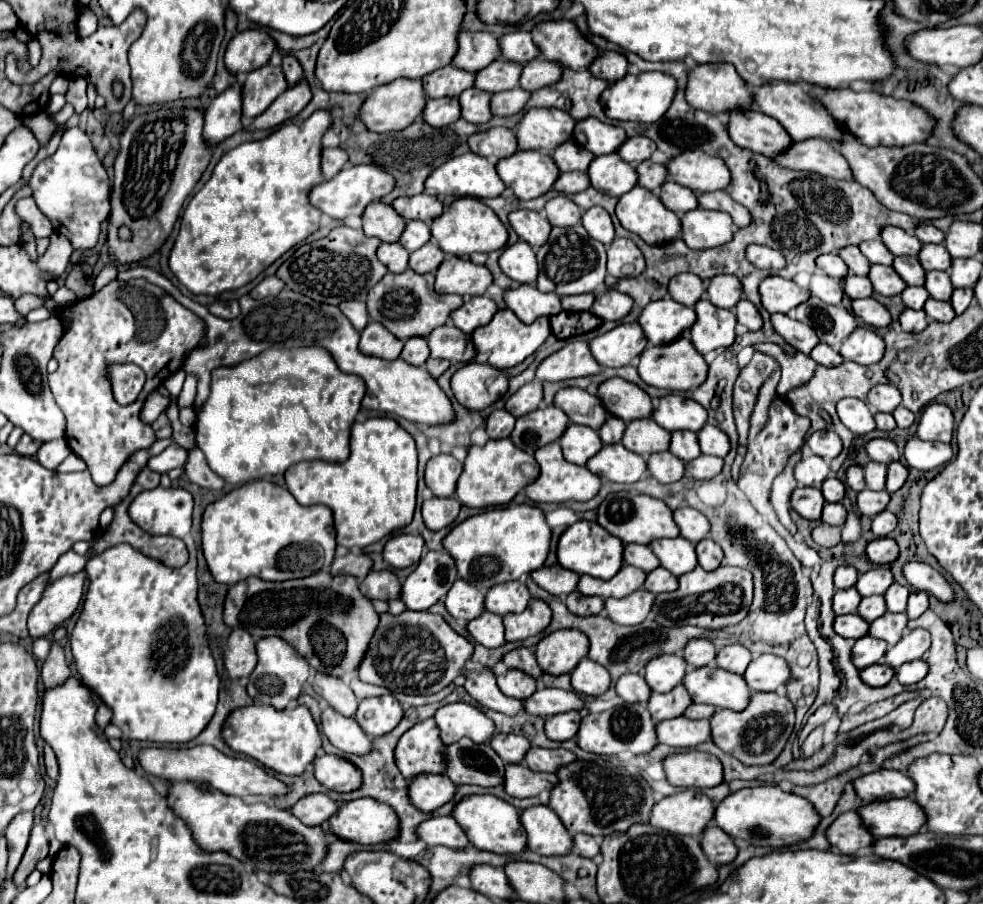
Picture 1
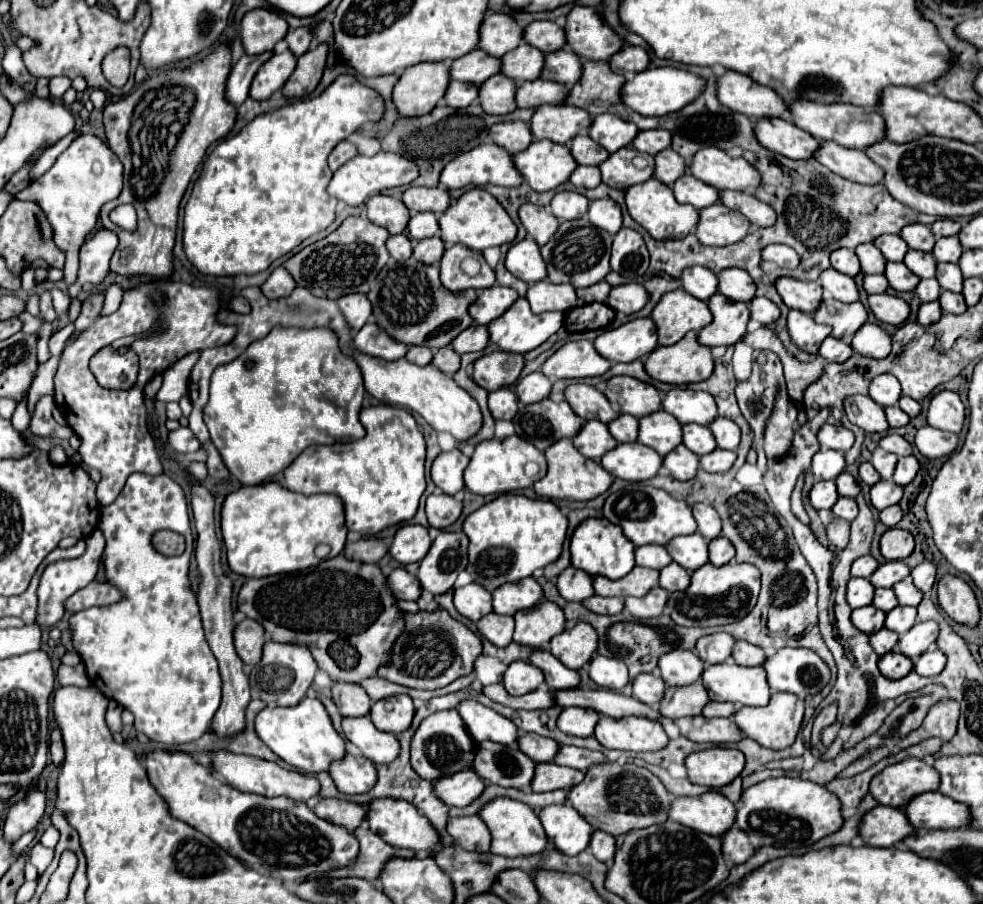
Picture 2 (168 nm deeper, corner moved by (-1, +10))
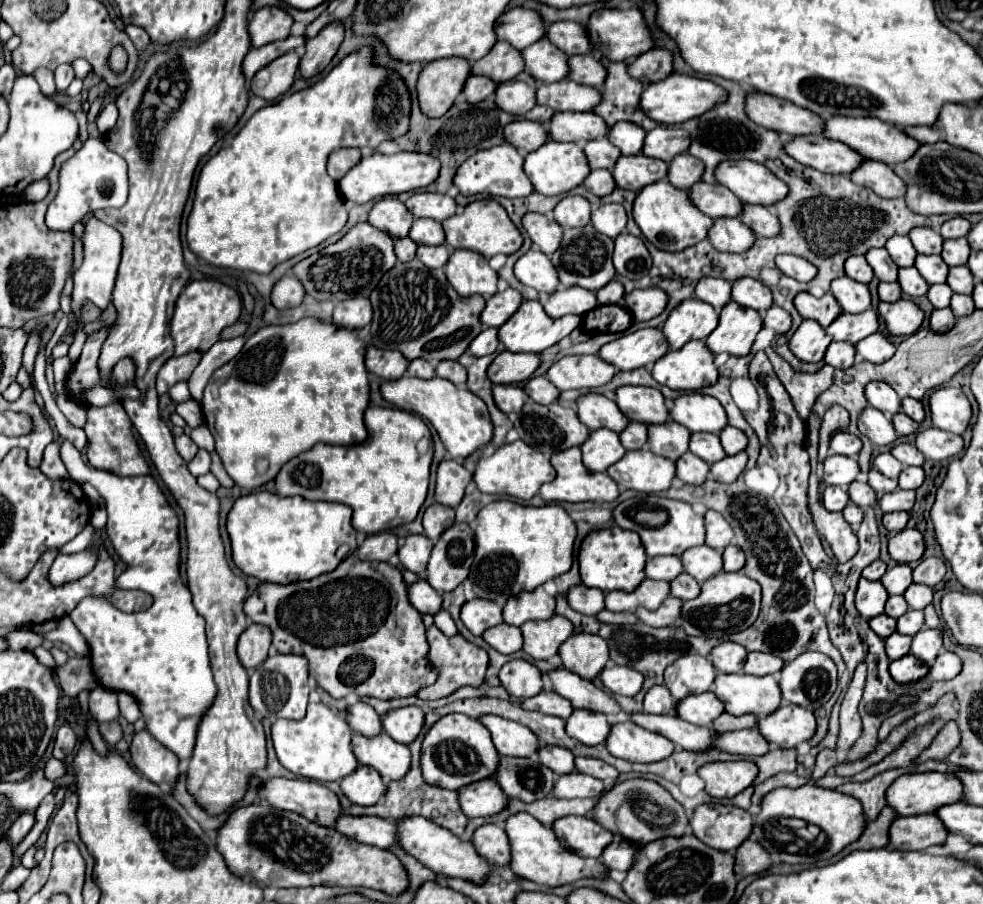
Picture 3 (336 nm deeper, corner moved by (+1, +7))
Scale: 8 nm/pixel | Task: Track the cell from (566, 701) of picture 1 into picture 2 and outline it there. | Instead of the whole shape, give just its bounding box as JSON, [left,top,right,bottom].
[556,690,662,720]

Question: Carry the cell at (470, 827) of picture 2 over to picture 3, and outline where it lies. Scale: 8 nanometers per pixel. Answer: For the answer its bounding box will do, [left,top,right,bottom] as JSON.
[472,823,508,865]

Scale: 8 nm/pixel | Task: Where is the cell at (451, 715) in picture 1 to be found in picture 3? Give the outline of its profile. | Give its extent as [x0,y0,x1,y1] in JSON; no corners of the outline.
[480,715,538,757]

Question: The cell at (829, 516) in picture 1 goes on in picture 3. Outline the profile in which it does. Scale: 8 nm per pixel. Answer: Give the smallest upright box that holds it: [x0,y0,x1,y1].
[842,501,864,527]

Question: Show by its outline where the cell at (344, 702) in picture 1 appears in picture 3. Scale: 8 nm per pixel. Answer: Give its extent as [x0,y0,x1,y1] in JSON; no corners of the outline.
[346,701,382,737]

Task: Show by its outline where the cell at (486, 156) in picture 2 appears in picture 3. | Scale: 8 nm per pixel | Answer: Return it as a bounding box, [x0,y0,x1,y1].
[452,143,534,197]

